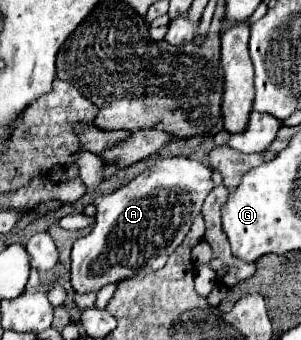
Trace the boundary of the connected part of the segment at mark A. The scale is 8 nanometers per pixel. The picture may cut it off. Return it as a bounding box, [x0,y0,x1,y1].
[71,157,213,293]

